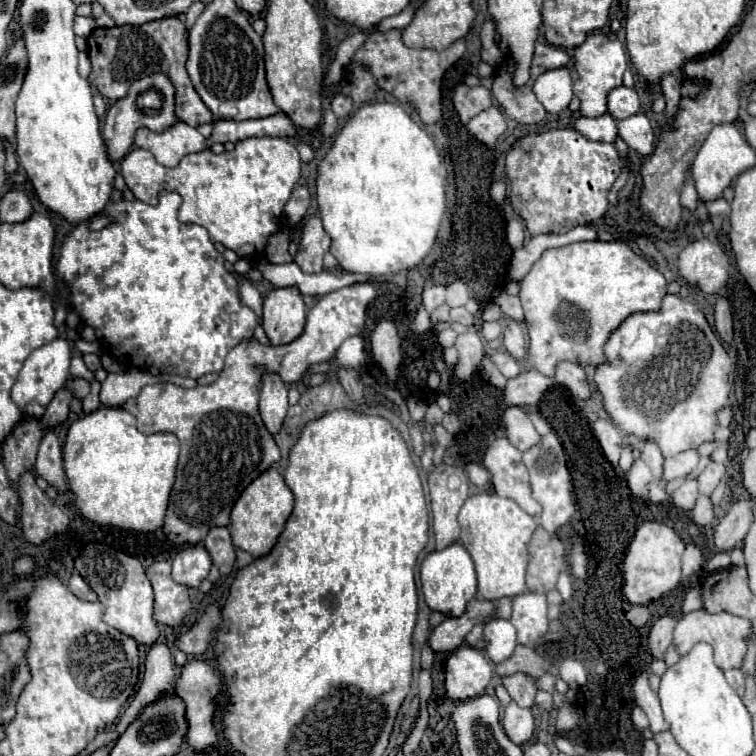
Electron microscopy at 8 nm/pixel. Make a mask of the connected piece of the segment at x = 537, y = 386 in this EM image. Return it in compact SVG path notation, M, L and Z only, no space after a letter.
M525 370L519 376L507 380L507 386L503 390L503 404L505 406L535 406L543 392L551 388L553 378L547 378L535 370Z

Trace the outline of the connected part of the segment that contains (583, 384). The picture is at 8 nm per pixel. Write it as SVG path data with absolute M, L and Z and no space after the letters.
M557 362L555 380L559 384L563 384L565 388L569 388L569 392L575 398L587 400L589 394L591 394L591 388L587 384L587 376L585 376L583 368L577 362Z

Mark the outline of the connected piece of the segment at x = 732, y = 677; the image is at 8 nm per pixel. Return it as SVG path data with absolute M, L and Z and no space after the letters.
M727 670L725 676L727 676L727 682L735 688L735 692L739 696L743 696L743 692L745 692L745 676L743 676L743 672L741 670Z

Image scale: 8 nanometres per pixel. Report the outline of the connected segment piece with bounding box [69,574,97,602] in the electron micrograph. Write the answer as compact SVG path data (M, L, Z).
M73 574L73 576L69 578L69 590L71 590L75 596L79 596L81 600L91 600L91 602L97 600L97 594L89 588L89 584L87 584L79 574Z

